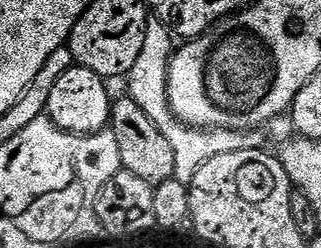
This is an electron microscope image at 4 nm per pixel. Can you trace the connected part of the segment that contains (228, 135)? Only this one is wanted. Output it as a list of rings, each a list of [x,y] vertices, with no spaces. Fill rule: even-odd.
[[[150,18],[146,21],[146,37],[144,38],[144,50],[140,50],[140,58],[136,58],[136,66],[128,73],[128,94],[152,118],[152,126],[168,138],[168,143],[172,145],[172,155],[176,158],[176,170],[174,179],[184,182],[187,186],[196,178],[196,170],[208,162],[208,158],[216,158],[216,154],[228,154],[232,150],[244,150],[245,148],[257,148],[260,141],[257,135],[245,132],[229,132],[223,128],[192,128],[188,124],[183,124],[175,116],[170,108],[170,99],[166,93],[166,75],[170,69],[170,57],[172,55],[172,33],[165,24],[157,18]]]

